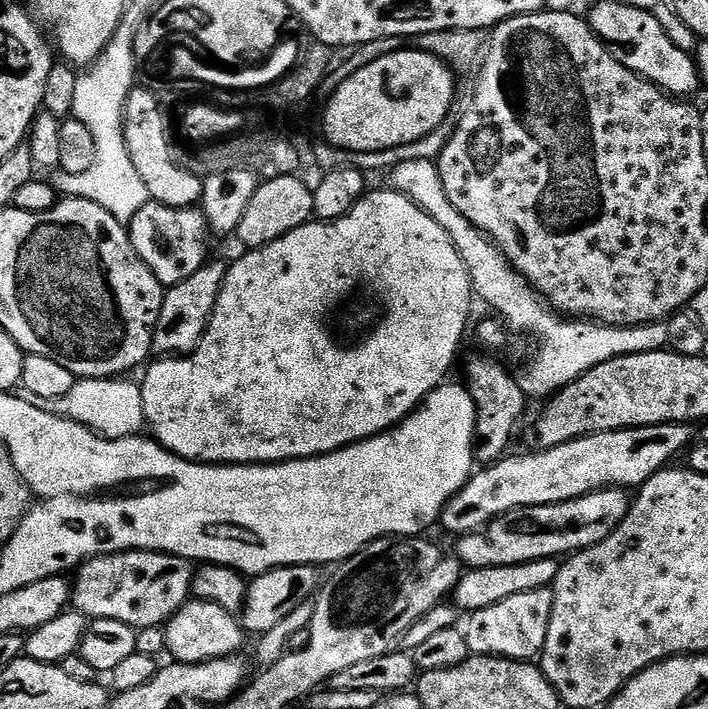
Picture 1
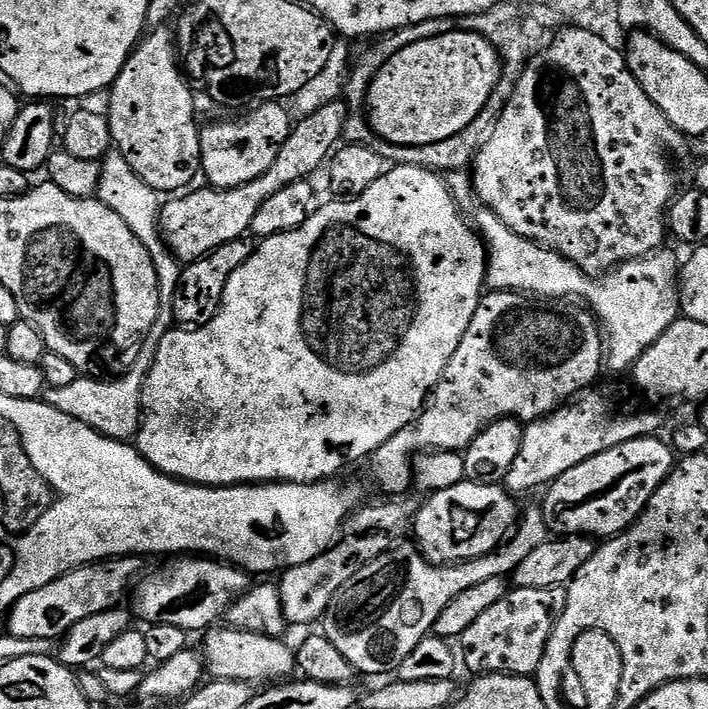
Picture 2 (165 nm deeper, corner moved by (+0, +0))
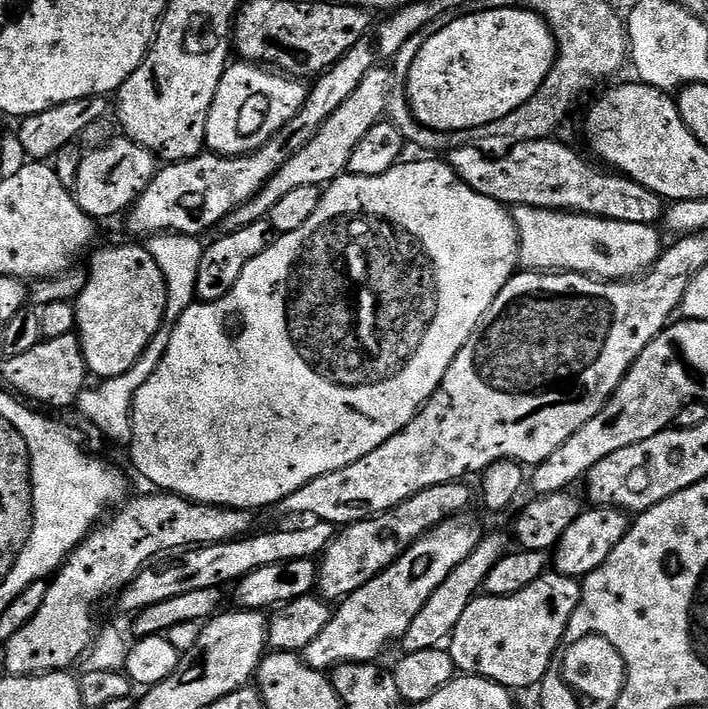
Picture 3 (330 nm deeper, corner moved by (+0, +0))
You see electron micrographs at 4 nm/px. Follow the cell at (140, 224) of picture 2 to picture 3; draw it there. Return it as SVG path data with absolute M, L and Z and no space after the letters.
M162 232L153 235L147 241L148 253L154 258L154 262L158 262L158 270L162 270L166 282L168 301L164 311L164 322L160 325L158 334L154 334L154 338L148 349L142 354L142 358L138 358L138 362L134 362L134 366L130 366L130 370L126 370L126 374L118 374L109 380L100 380L97 388L85 387L80 394L78 409L80 408L81 414L106 439L113 440L116 444L131 445L134 398L138 394L138 390L142 390L146 378L150 378L150 374L154 374L154 370L158 370L158 362L162 362L162 354L166 354L166 346L170 346L170 334L174 330L178 318L182 318L184 311L196 300L198 266L202 266L202 254L205 250L205 245L200 243L201 241L197 237L179 236L177 232Z

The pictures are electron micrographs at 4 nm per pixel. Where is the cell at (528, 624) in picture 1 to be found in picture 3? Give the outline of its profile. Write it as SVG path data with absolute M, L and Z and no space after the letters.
M552 570L539 576L533 584L526 586L526 590L513 596L477 595L476 599L470 602L470 606L466 606L466 611L462 613L458 626L452 631L446 644L446 651L452 655L457 673L486 678L490 682L506 686L509 690L535 689L552 666L566 626L574 610L580 605L581 591L582 584L577 577L561 576L559 572Z

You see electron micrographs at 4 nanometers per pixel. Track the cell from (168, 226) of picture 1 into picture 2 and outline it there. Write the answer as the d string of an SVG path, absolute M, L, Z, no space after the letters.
M337 98L321 108L316 108L305 120L297 119L289 132L282 150L278 150L278 159L262 178L254 178L246 186L237 188L214 188L203 186L197 192L185 191L176 194L172 200L160 210L160 235L164 244L180 261L187 266L195 260L202 259L206 254L218 250L218 246L226 246L226 242L234 242L247 237L252 231L254 214L258 214L266 198L278 194L286 186L299 180L308 180L316 171L329 163L344 135L344 124L349 118L348 105L343 99Z

